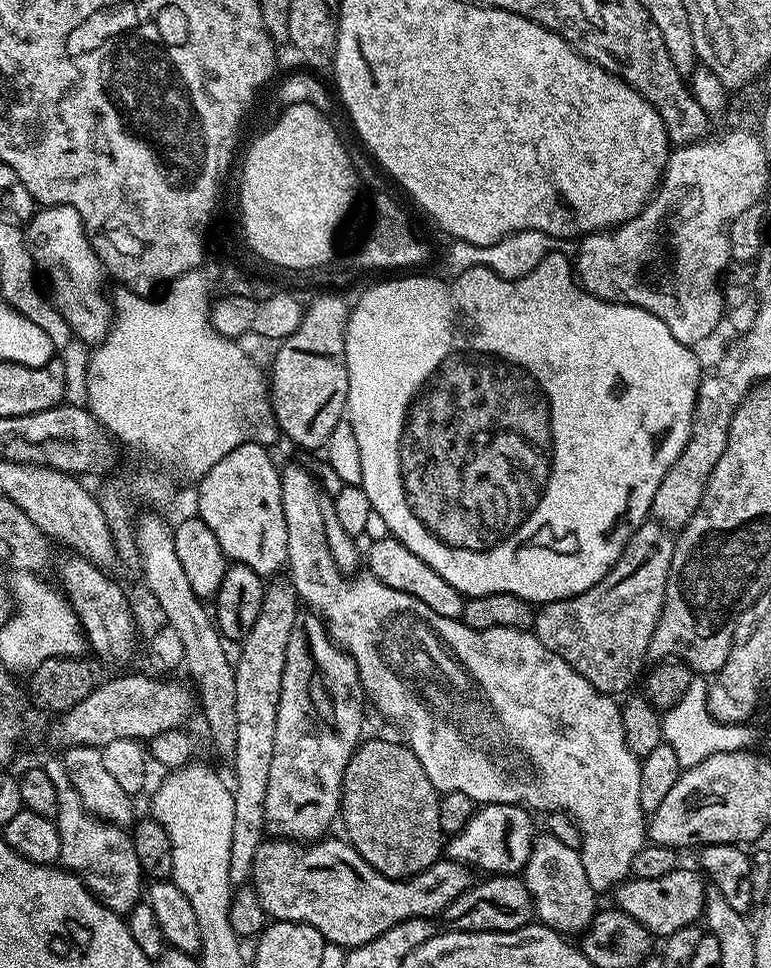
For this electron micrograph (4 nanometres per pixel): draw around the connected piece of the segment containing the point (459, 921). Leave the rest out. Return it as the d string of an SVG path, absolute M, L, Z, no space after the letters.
M492 874L473 883L442 913L443 927L449 932L513 932L524 928L534 916L532 896L516 874Z

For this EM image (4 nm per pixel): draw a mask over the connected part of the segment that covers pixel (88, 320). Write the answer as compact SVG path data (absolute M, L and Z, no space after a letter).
M49 204L36 210L26 224L26 251L51 303L66 318L73 337L95 346L108 337L114 319L110 292L104 289L104 262L88 241L84 219L65 204Z

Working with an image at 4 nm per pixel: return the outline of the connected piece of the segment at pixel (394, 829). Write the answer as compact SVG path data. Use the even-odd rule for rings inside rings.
M365 739L357 747L344 771L344 793L340 796L339 814L342 824L344 820L345 833L343 832L343 835L348 843L358 850L358 854L362 854L362 858L366 858L366 862L370 862L370 866L374 866L374 870L378 870L383 876L391 880L409 880L411 876L416 876L419 872L424 872L427 868L432 867L437 860L441 859L442 853L445 851L446 834L438 822L438 806L440 805L441 793L436 791L436 788L430 782L430 778L426 778L426 770L422 770L422 762L418 762L414 750L409 748L407 743L399 742L400 744L395 744L392 740L367 740Z

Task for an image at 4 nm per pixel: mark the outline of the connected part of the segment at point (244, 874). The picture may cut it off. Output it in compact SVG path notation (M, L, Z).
M272 583L265 589L261 613L254 627L244 641L241 641L239 658L235 663L235 717L238 718L238 738L232 755L236 788L233 787L234 825L231 830L230 880L234 886L245 885L251 877L255 851L266 836L265 796L270 778L271 759L274 756L275 722L277 722L278 702L281 701L282 674L285 670L286 647L290 633L300 613L300 600L291 583Z

